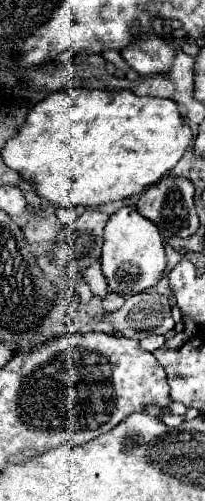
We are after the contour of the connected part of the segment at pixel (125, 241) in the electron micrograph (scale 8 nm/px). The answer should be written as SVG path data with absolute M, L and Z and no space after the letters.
M121 208L119 212L115 212L105 226L101 264L103 264L103 276L107 278L109 284L109 292L121 296L133 296L153 288L167 268L165 244L157 226L149 222L145 216L141 216L135 208Z

